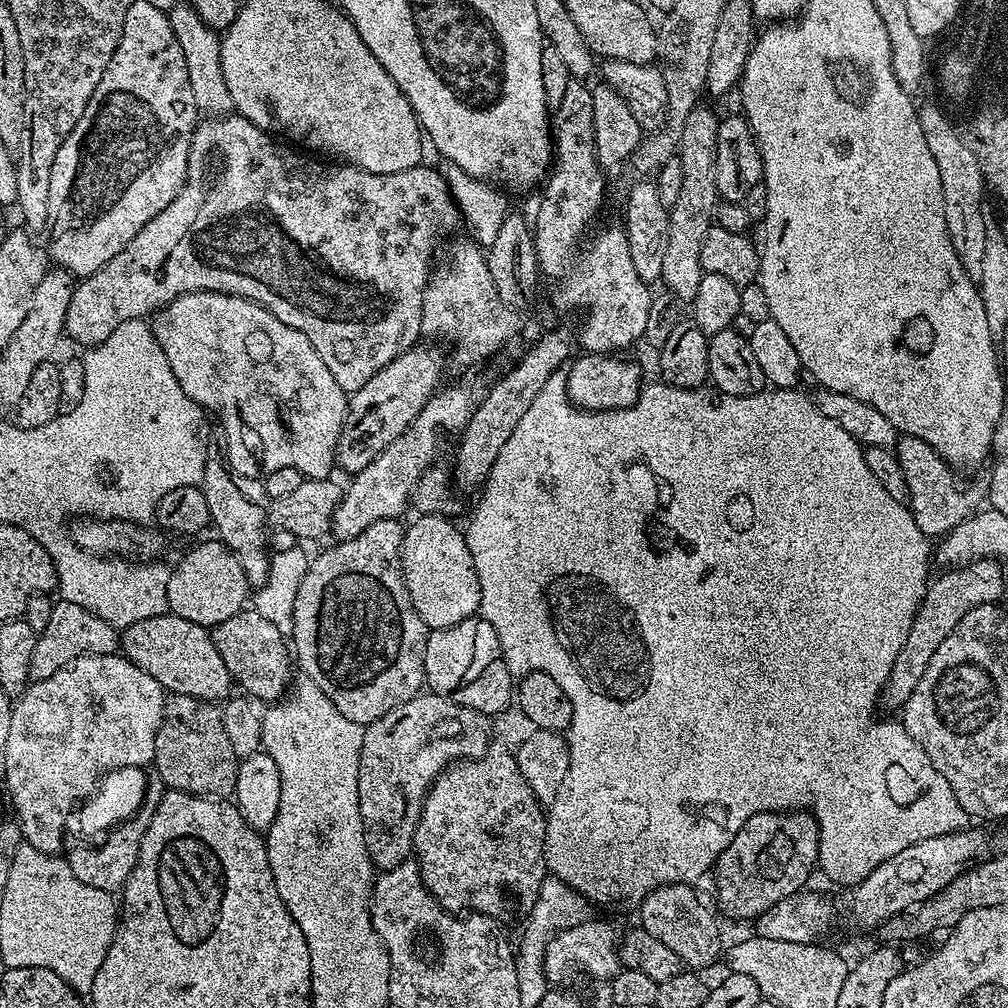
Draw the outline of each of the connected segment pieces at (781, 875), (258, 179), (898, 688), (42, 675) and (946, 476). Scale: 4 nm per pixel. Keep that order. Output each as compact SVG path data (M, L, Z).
M789 810L787 812L763 812L754 814L734 834L730 846L722 850L716 859L714 873L716 872L716 904L715 907L725 912L732 920L755 921L770 906L782 902L782 898L790 898L795 892L801 891L811 874L812 868L817 867L820 845L820 831L817 830L816 819L807 810Z
M216 114L211 118L201 119L197 123L196 129L192 131L188 173L178 198L174 198L174 202L170 202L170 206L166 206L166 210L162 210L162 214L150 218L150 222L146 222L146 226L142 226L142 230L138 230L138 234L134 234L132 241L118 254L114 254L114 258L110 258L110 262L106 262L106 266L94 270L94 274L83 277L73 287L70 310L66 310L66 322L64 323L67 339L77 340L78 343L84 344L83 346L95 346L106 338L110 338L110 334L114 334L114 330L118 330L118 326L122 322L151 317L167 308L171 300L177 300L185 292L221 292L252 300L270 314L274 314L274 318L278 318L278 322L286 322L286 326L306 334L310 346L314 346L314 350L318 350L318 358L322 358L322 362L326 362L326 370L330 370L330 374L334 374L334 382L338 382L338 386L342 386L345 394L362 390L362 386L366 386L366 382L370 382L370 378L374 378L374 374L378 374L378 370L382 370L387 364L394 362L394 358L398 358L417 343L422 336L420 323L424 309L424 291L434 272L432 255L436 252L436 239L439 238L440 232L450 231L456 223L459 225L462 220L456 201L452 198L452 192L448 189L445 173L443 171L435 172L434 169L427 168L427 166L398 170L398 174L370 174L366 170L351 166L320 168L319 162L316 161L319 159L313 158L287 143L284 145L279 142L284 143L273 133L263 132L258 126L254 126L254 122L250 122L245 116L239 114Z
M974 560L971 564L952 566L940 577L933 579L924 591L922 602L916 611L914 622L910 622L910 634L906 634L906 642L902 642L902 650L894 658L894 666L890 666L888 681L884 683L884 691L880 694L883 707L903 709L914 686L918 686L922 674L926 674L926 666L930 658L934 658L934 650L942 646L946 634L958 626L958 622L967 612L983 604L994 604L1001 599L1004 592L1004 568L999 560Z
M57 599L46 630L37 635L34 642L34 654L30 657L30 681L37 684L50 678L50 674L58 674L58 670L62 670L79 656L113 655L120 648L120 638L121 633L115 626L98 618L98 614L82 606L74 606L74 602Z
M901 435L894 445L894 451L898 466L902 468L902 478L906 480L907 507L911 508L914 522L918 522L918 530L922 530L924 536L947 536L954 526L958 526L987 501L987 475L972 476L968 484L963 484L956 477L959 476L957 469L947 464L926 442L922 442L922 438Z

